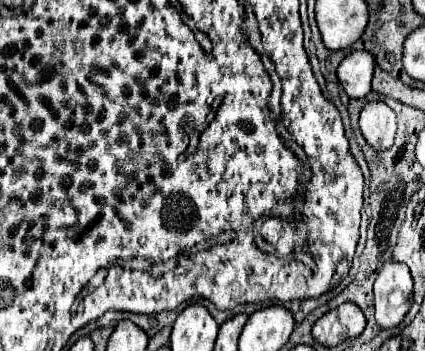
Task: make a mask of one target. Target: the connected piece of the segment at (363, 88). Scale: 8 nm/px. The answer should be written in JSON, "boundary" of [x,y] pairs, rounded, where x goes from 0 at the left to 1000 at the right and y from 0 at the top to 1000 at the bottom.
{"boundary":[[[861,142],[824,148],[795,188],[791,217],[824,279],[856,279],[871,262],[880,165]]]}

